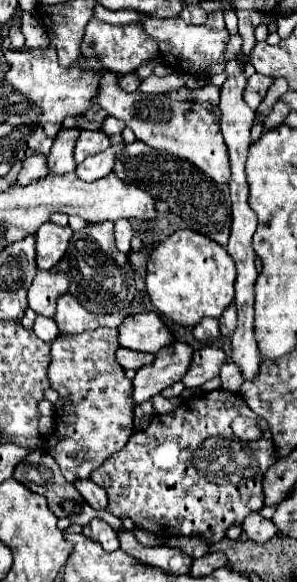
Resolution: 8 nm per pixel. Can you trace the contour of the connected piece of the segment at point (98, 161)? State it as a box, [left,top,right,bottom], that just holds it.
[76,143,126,181]

